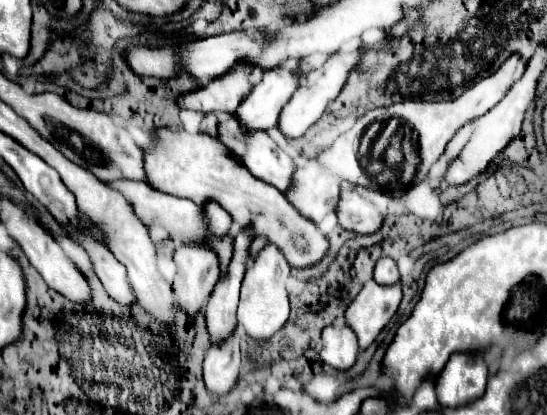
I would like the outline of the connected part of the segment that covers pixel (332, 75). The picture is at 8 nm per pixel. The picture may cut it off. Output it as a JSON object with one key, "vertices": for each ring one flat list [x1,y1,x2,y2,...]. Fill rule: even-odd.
{"vertices":[[360,50,330,54,328,60,326,60,320,68,312,70,312,72,300,82,300,88,294,92,292,100,288,100,288,104,282,108,280,120,278,120,278,130,280,130,280,134,282,134,286,140,302,136,302,134,322,116,322,112,326,110,328,102,332,102,332,100,338,96,338,92,342,90,348,74,350,74,352,68,358,64,358,60,360,60]]}

